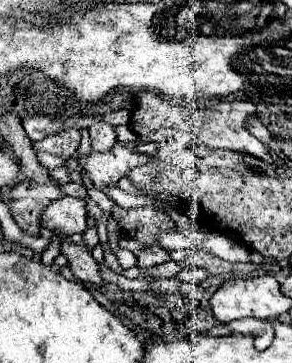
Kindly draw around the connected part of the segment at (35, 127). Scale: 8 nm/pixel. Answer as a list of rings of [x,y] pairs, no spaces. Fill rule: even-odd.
[[[37,116],[27,118],[23,122],[23,128],[29,138],[33,142],[45,138],[47,134],[53,134],[53,132],[59,132],[63,128],[69,128],[71,124],[63,122],[63,120],[53,120],[49,116]]]

